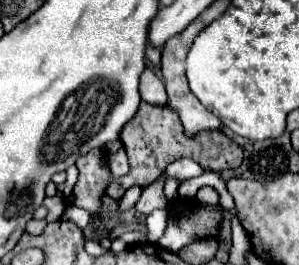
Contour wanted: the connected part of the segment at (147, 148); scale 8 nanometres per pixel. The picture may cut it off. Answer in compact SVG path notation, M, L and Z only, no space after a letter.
M140 102L136 116L122 128L120 140L130 160L130 172L122 180L114 180L108 184L106 194L114 200L122 198L130 186L148 186L166 170L170 162L178 158L192 158L204 170L238 168L242 162L242 148L220 130L216 132L216 138L212 136L212 132L200 132L196 138L186 138L176 110L172 110L170 106L154 106L148 102Z

